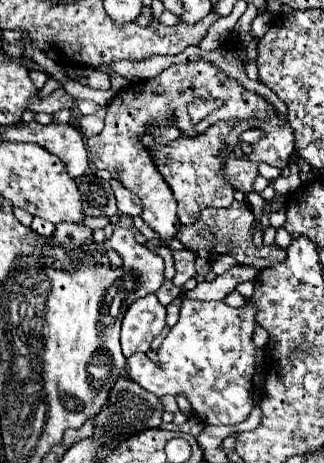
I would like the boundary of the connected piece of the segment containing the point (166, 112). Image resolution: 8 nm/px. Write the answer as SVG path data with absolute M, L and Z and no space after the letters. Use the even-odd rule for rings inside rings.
M197 60L197 62L187 62L187 64L171 64L165 68L159 76L141 80L141 82L131 82L123 92L117 92L115 98L107 104L107 114L105 114L105 128L97 134L87 138L89 154L91 160L97 168L103 168L111 172L115 180L119 180L127 190L135 192L141 202L143 202L143 214L141 218L163 238L175 238L175 232L179 230L179 220L177 220L177 206L173 202L173 192L165 184L163 176L155 168L147 148L139 142L139 136L145 132L145 126L149 124L171 124L179 128L185 136L197 136L203 134L209 126L213 126L219 120L259 120L259 130L263 132L263 138L255 144L251 144L253 152L235 156L233 150L223 148L219 156L223 158L223 174L225 180L233 186L233 190L241 190L243 194L249 194L253 188L253 182L257 178L257 166L261 162L285 168L289 154L295 150L295 138L289 120L281 120L277 108L263 96L255 94L253 90L245 88L239 84L235 78L229 78L219 66ZM195 98L219 98L225 102L223 108L211 112L205 120L199 124L191 124L187 116L187 104L193 102Z

